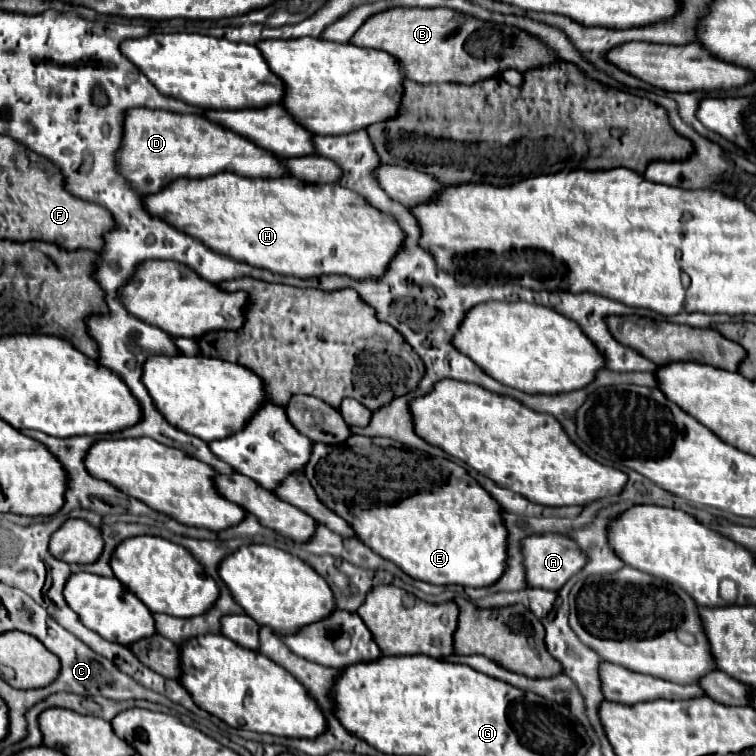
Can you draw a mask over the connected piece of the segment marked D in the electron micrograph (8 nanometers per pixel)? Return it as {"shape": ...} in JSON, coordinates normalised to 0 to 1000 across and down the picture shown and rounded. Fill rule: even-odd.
{"shape":[[[176,143],[168,148],[163,196],[155,206],[157,228],[192,259],[213,254],[237,235],[274,235],[290,228],[308,228],[327,235],[372,235],[380,233],[374,212],[377,209],[340,193],[329,183],[276,161],[271,153],[197,143]]]}

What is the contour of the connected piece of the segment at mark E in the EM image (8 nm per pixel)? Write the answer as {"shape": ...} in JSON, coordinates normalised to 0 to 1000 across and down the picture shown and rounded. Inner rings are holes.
{"shape":[[[467,574],[454,590],[417,587],[403,630],[422,661],[464,693],[472,712],[501,735],[525,746],[538,762],[578,775],[604,772],[642,778],[655,772],[671,754],[673,701],[657,661],[599,608],[567,603],[517,579]]]}

